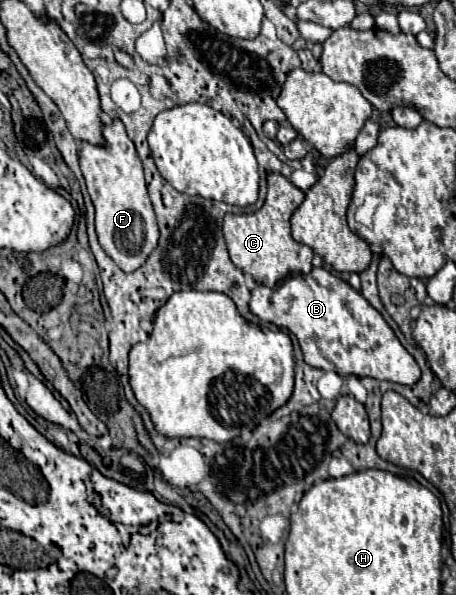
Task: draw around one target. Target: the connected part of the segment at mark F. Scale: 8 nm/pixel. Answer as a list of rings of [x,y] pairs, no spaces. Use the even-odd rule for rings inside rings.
[[[113,120],[103,126],[103,140],[107,146],[83,142],[79,148],[79,164],[95,206],[95,230],[99,244],[123,272],[133,272],[157,246],[159,228],[143,178],[143,164],[137,158],[135,144],[129,140],[123,122]]]

